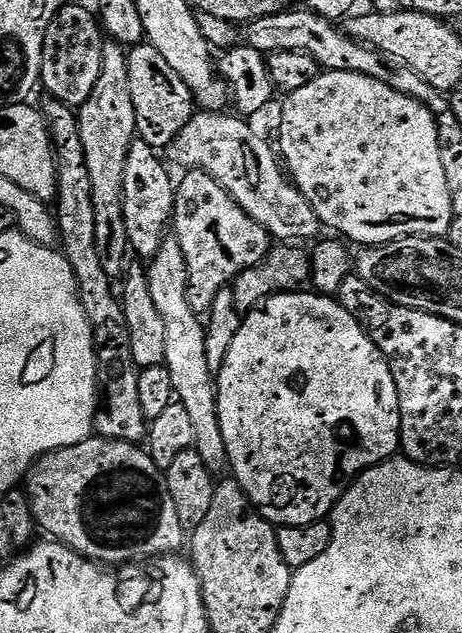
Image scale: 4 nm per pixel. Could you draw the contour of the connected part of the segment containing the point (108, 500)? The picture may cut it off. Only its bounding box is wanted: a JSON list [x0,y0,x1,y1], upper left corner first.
[24,436,184,564]

